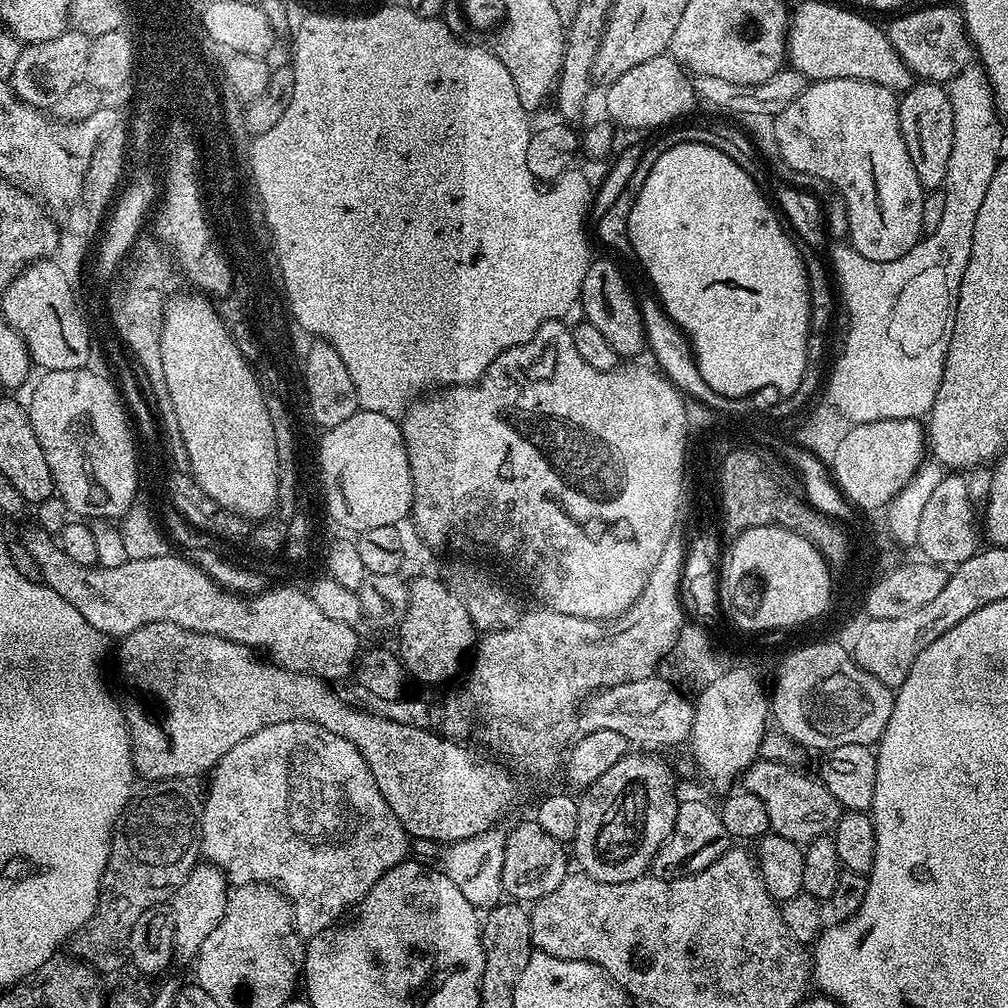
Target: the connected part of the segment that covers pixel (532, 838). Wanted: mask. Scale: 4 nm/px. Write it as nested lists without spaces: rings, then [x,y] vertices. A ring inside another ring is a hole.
[[[528,818],[525,824],[517,826],[513,832],[507,833],[506,846],[504,847],[504,857],[502,858],[502,886],[504,892],[507,893],[513,901],[516,902],[535,902],[546,898],[546,894],[554,894],[554,890],[558,890],[558,886],[562,886],[562,882],[570,874],[568,868],[568,860],[570,864],[570,852],[558,838],[550,838],[550,834],[546,834],[546,830],[542,830],[542,826],[536,824],[535,819]]]

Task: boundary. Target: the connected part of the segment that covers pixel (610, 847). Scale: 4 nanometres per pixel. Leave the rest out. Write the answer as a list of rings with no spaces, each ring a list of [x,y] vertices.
[[[636,750],[624,756],[598,782],[583,789],[578,800],[578,830],[574,841],[574,860],[578,863],[579,871],[587,876],[593,876],[598,882],[630,882],[645,875],[651,869],[652,859],[659,852],[661,846],[668,841],[668,836],[674,830],[676,821],[676,780],[668,769],[664,760],[659,760],[659,755],[645,754]]]

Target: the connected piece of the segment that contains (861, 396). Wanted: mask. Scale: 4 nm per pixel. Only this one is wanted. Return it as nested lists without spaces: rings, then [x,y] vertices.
[[[970,67],[960,76],[947,81],[946,91],[952,118],[952,145],[942,185],[944,209],[938,230],[927,233],[909,252],[902,254],[902,258],[894,258],[890,262],[862,258],[851,246],[836,252],[834,276],[838,281],[842,308],[848,311],[848,337],[842,343],[844,353],[837,358],[832,368],[827,399],[852,424],[923,417],[931,412],[938,386],[942,382],[944,359],[956,317],[958,290],[962,286],[962,274],[966,274],[966,262],[970,262],[970,246],[974,242],[974,221],[978,219],[982,198],[986,198],[990,178],[996,173],[996,165],[1002,159],[1000,147],[1004,144],[1004,128],[1000,125],[1002,120],[998,115],[996,97],[992,94],[992,84],[983,67]]]

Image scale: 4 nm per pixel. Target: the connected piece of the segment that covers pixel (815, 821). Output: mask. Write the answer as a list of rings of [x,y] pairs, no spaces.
[[[756,759],[743,772],[742,782],[743,791],[762,798],[771,831],[787,840],[807,842],[831,833],[842,815],[839,801],[827,791],[824,784],[814,778],[810,780],[776,761]]]

